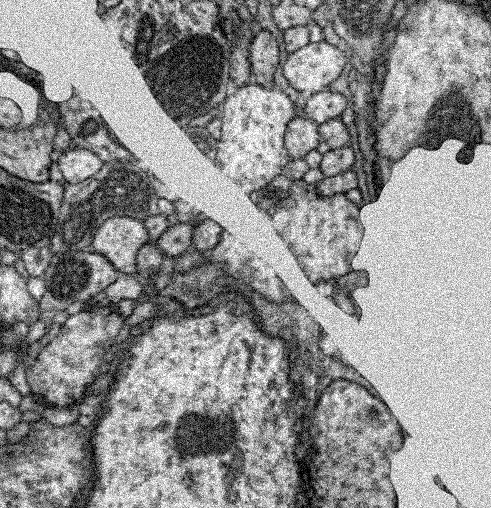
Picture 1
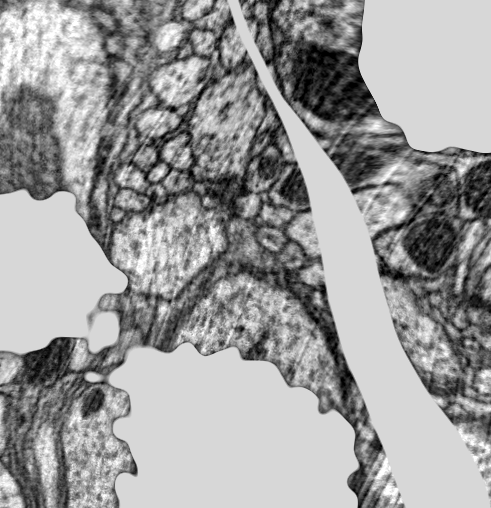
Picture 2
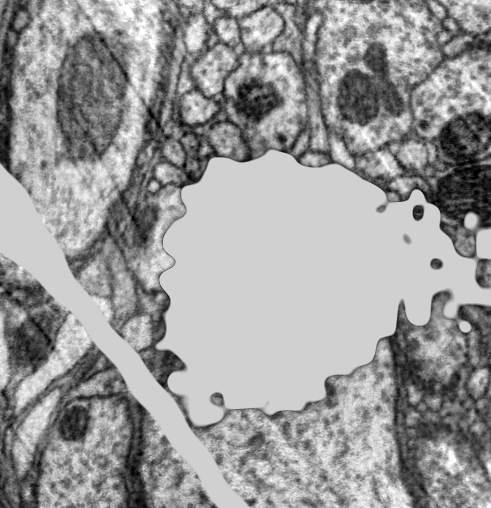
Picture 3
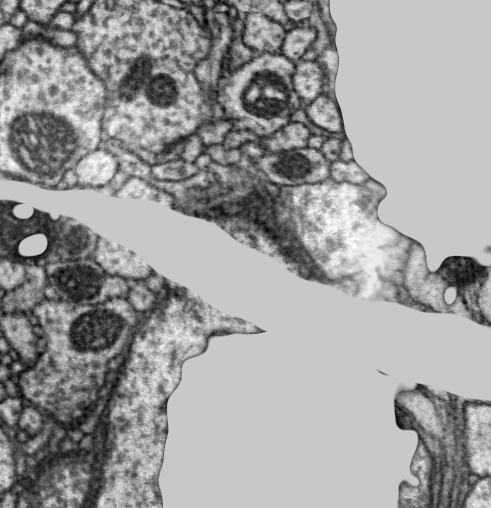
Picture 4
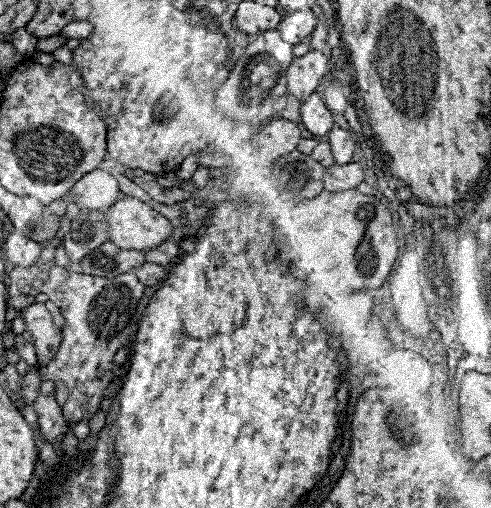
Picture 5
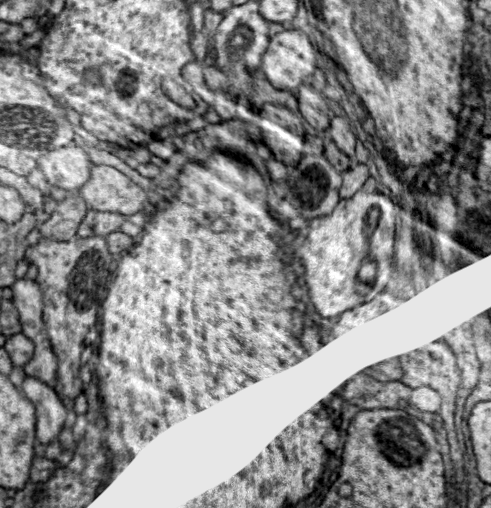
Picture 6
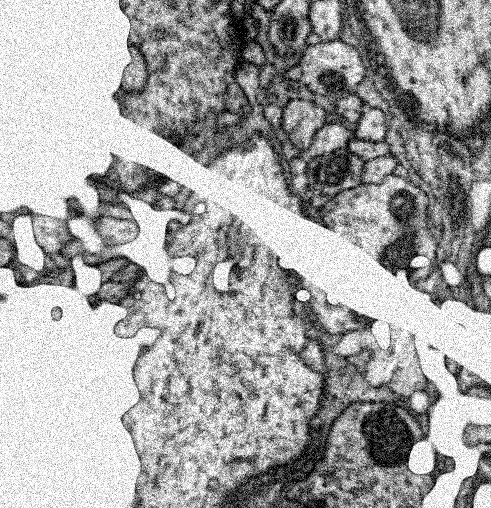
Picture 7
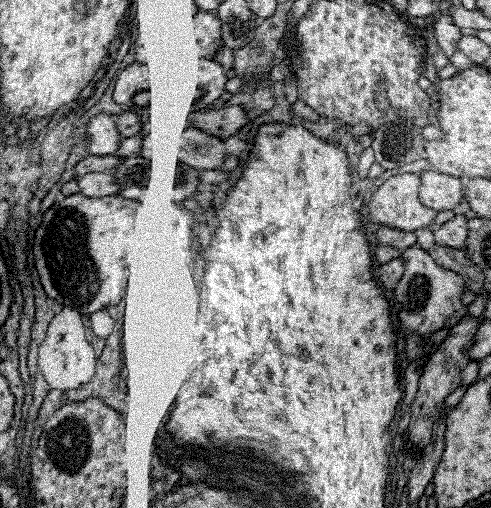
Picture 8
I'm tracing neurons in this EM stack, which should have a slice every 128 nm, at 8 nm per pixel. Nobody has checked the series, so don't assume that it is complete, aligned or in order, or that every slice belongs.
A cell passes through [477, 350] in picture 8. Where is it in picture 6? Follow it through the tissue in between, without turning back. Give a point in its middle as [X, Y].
[21, 349]

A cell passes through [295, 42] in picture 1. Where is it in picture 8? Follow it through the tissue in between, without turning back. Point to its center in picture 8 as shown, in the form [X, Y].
[204, 29]

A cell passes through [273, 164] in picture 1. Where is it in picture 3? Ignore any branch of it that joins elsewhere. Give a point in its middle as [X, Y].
[270, 126]

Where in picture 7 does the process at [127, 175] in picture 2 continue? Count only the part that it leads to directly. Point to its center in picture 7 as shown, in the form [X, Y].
[372, 125]

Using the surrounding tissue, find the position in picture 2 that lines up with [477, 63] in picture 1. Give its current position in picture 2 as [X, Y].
[3, 93]

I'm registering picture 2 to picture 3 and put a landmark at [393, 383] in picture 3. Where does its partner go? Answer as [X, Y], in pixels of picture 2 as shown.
[344, 406]

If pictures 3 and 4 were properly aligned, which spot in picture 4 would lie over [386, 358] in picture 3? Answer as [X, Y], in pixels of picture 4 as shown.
[118, 396]

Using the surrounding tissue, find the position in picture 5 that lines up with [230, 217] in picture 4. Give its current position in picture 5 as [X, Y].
[227, 250]

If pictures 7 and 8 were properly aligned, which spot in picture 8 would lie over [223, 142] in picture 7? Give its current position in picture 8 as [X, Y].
[315, 139]

